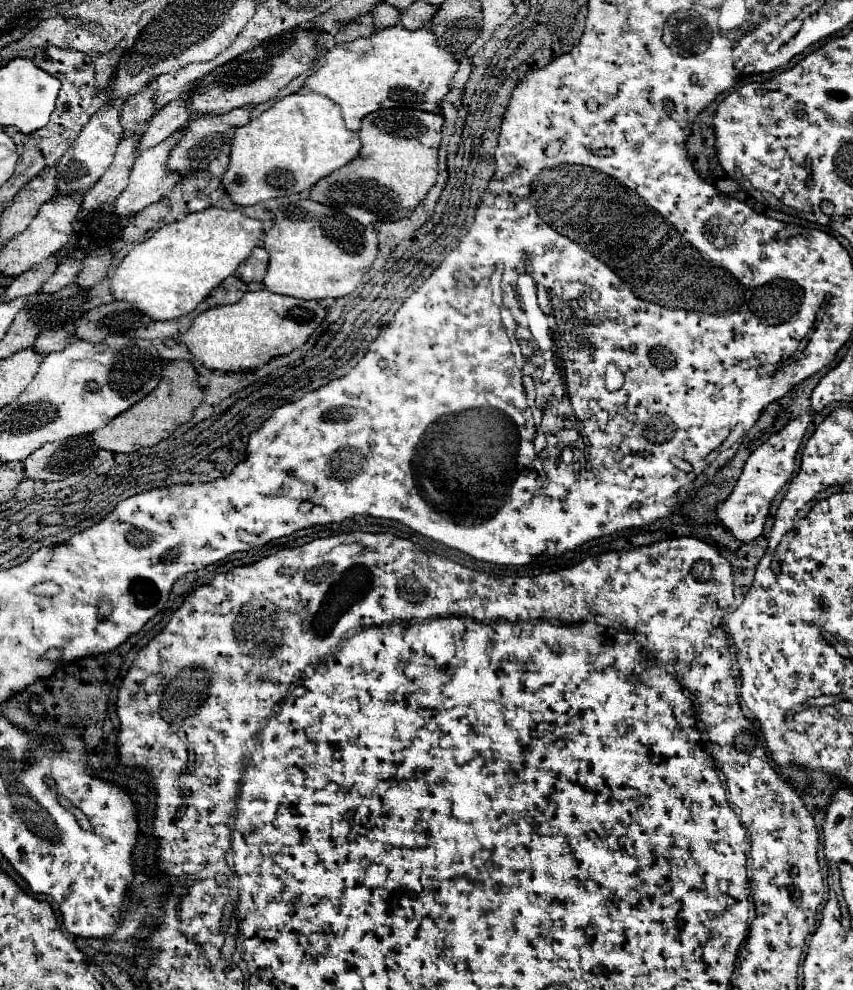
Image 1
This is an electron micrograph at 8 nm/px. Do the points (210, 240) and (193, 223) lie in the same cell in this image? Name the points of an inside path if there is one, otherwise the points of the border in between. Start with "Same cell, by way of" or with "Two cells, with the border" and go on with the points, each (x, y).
Same cell, by way of (200, 245)

